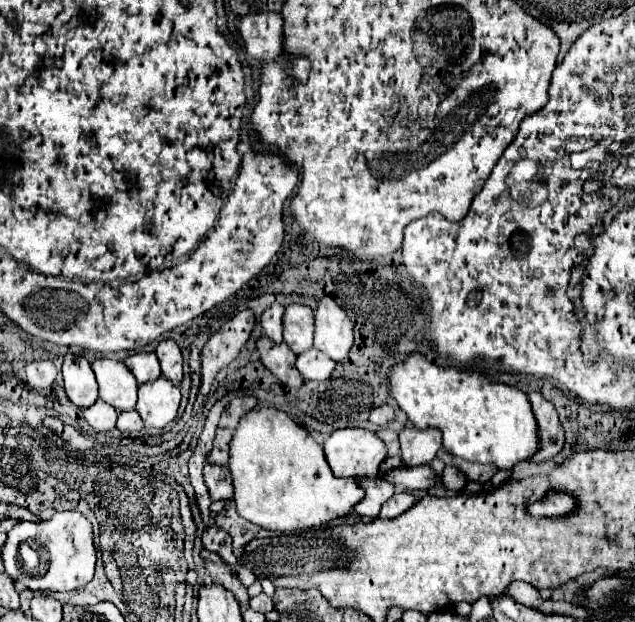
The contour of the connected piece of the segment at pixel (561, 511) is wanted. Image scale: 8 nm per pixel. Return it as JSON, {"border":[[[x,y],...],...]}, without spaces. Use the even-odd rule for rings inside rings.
{"border":[[[550,492],[546,498],[542,498],[540,502],[528,506],[530,514],[536,516],[564,516],[576,510],[576,500],[570,494],[564,492]]]}

